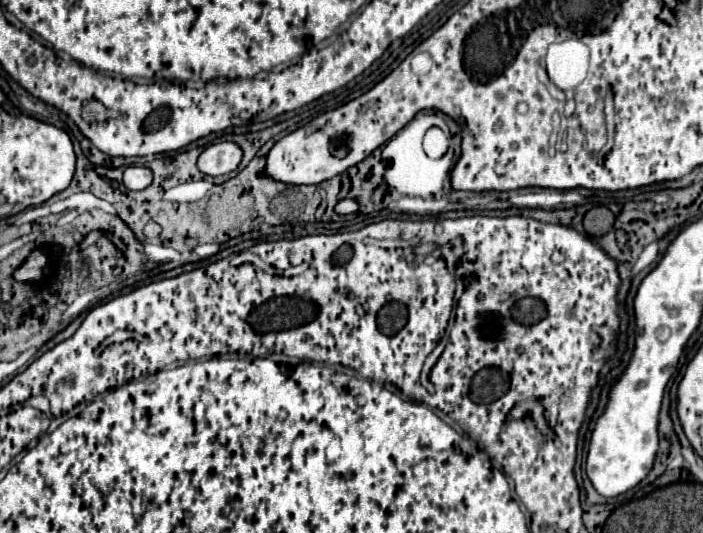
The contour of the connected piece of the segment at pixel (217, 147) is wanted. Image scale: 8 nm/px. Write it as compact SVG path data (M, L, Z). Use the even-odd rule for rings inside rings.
M214 143L208 145L200 157L198 157L198 169L204 175L210 177L218 177L218 175L226 175L230 171L234 171L242 161L242 149L236 143Z

